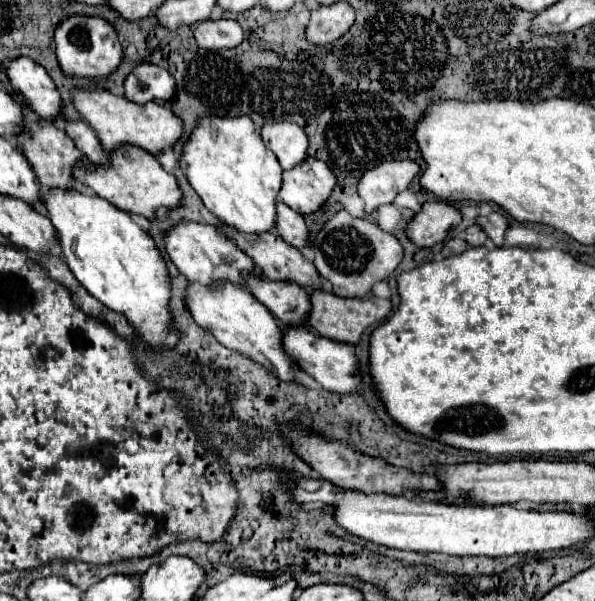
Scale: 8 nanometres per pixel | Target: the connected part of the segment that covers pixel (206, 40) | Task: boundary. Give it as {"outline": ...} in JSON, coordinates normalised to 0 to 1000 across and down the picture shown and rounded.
{"outline":[[[345,33],[328,50],[328,67],[348,83],[395,80],[408,67],[408,50],[395,33]]]}

